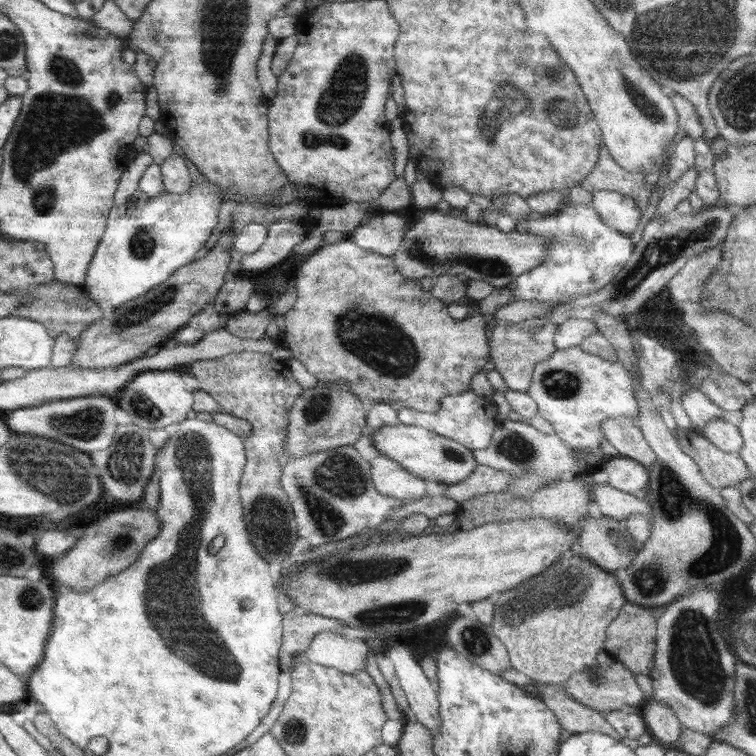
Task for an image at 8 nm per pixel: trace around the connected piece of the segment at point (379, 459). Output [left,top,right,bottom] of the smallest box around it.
[370,455,427,501]

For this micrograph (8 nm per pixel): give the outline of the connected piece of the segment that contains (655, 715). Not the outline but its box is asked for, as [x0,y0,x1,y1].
[643,698,684,748]

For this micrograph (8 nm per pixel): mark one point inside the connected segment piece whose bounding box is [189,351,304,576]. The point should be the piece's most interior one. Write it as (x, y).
(252, 386)

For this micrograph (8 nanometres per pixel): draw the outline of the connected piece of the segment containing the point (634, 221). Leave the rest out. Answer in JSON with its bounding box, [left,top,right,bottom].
[592,190,642,234]

